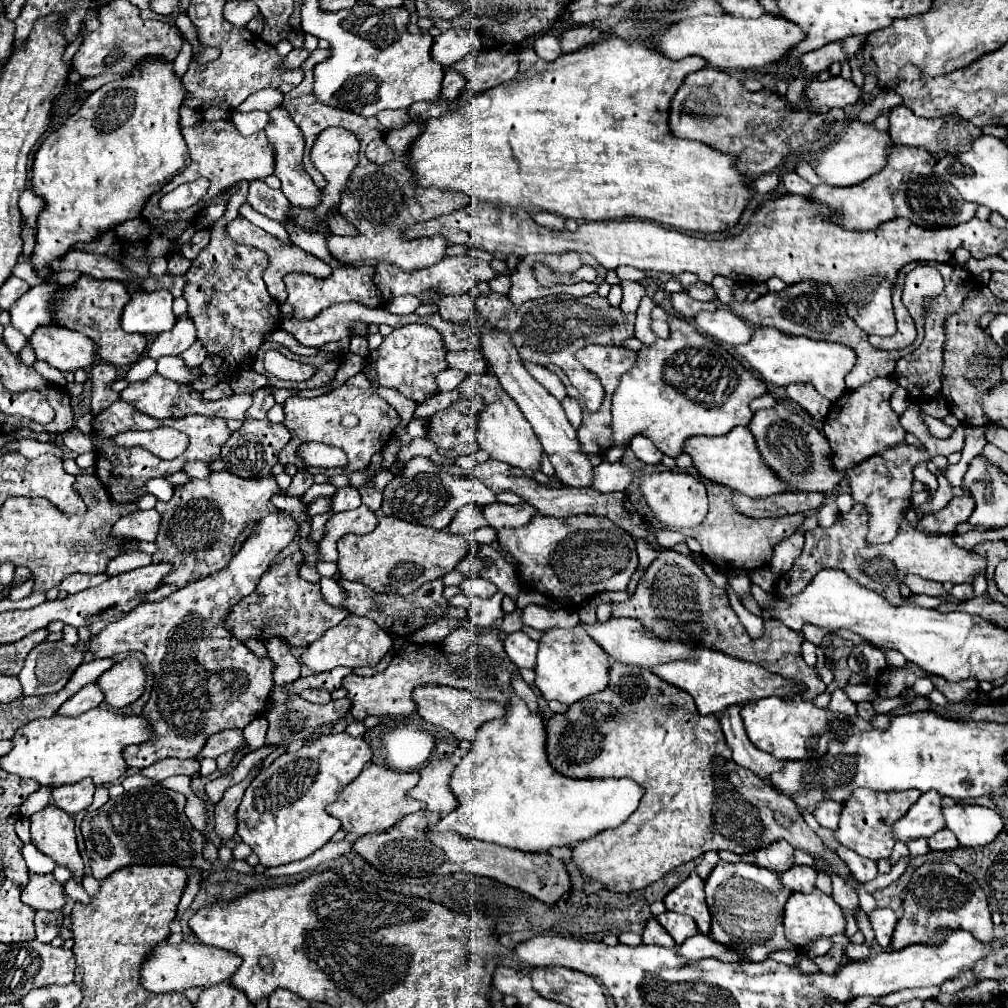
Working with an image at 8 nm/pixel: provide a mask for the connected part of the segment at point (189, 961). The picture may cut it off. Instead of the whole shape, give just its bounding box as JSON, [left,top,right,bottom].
[140,941,242,993]

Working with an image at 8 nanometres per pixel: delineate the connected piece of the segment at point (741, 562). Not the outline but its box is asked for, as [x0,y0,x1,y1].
[694,479,804,571]

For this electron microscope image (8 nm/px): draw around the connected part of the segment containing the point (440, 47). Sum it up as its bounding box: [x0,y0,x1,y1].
[432,29,482,67]

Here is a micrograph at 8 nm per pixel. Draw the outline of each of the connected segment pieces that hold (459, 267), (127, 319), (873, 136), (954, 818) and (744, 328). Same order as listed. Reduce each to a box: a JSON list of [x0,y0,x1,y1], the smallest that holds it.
[[374,255,496,303],[122,289,176,335],[814,121,892,187],[942,803,1002,847],[692,309,752,345]]

